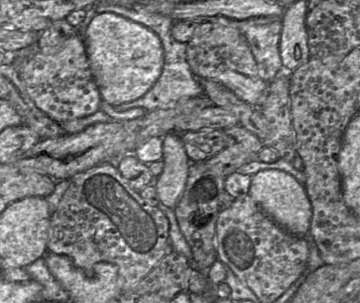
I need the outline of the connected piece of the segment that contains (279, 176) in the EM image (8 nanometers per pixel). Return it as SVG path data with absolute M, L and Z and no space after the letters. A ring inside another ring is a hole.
M276 169L259 171L251 177L248 195L276 224L288 233L308 238L312 206L304 184L300 184L292 175Z

